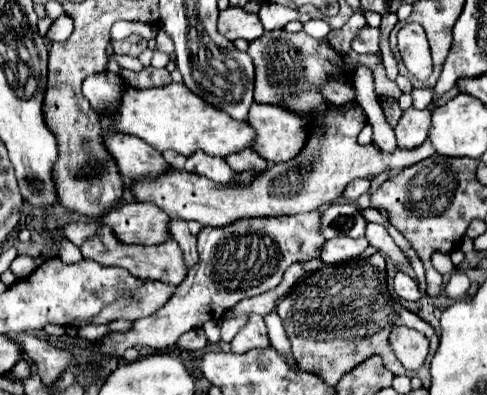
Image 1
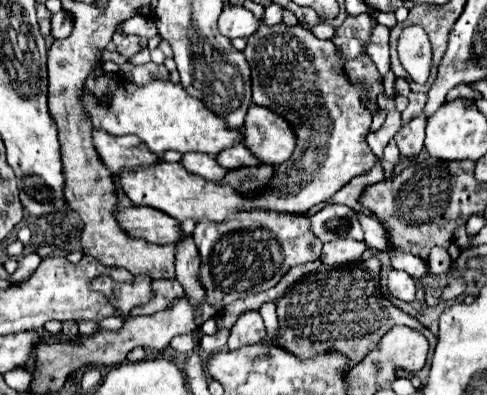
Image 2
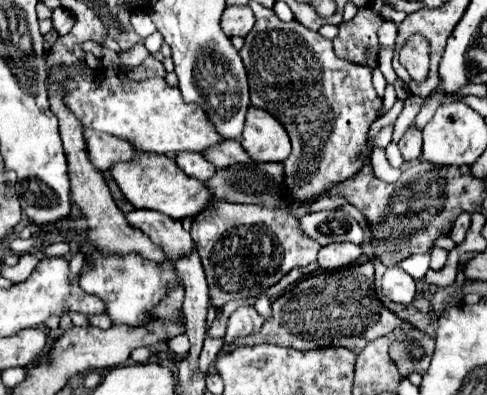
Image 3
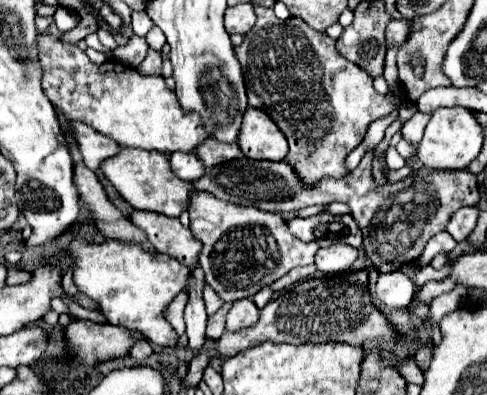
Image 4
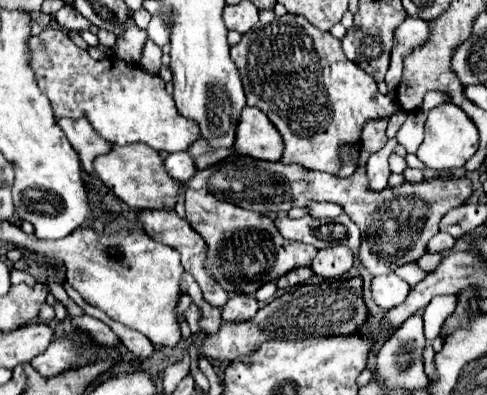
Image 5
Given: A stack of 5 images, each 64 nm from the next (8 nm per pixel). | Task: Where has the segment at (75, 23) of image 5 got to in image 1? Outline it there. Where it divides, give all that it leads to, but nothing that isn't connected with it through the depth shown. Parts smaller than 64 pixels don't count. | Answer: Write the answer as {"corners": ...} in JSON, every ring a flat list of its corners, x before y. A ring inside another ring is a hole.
{"corners":[[62,14,62,16,58,16,58,18,52,22,52,26,50,26,50,30,48,30,46,36,48,36,52,42,62,42,62,40,66,40,70,34,72,34,72,18,66,16,66,14]]}

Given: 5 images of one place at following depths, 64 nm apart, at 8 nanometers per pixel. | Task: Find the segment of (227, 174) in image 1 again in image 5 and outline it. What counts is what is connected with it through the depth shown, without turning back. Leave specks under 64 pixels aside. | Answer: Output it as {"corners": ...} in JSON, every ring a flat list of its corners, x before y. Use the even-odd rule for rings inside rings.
{"corners":[[186,152,168,154,168,158,164,160,164,166,166,166,166,172,178,182,188,182,196,172,196,166]]}

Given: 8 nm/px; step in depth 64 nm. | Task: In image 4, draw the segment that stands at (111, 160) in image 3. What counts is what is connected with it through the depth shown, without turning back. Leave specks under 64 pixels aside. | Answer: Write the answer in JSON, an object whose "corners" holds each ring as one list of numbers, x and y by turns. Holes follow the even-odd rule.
{"corners":[[66,122,74,144,78,146,84,166,88,166,90,170,98,170,100,160,106,160,114,154,118,154,118,144,106,136,102,136,100,132,96,132,94,128,88,128,88,124,84,122]]}

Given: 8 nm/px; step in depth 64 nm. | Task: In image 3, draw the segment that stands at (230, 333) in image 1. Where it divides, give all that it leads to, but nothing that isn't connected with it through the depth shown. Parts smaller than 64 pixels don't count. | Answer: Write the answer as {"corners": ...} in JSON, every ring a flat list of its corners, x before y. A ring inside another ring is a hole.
{"corners":[[206,336,206,340,204,340,204,348,202,348,202,352,200,352,200,360,198,360,200,374,206,374,206,372,208,372,210,364,216,362,220,350,222,350,222,338,220,338,220,340,214,340,214,338]]}

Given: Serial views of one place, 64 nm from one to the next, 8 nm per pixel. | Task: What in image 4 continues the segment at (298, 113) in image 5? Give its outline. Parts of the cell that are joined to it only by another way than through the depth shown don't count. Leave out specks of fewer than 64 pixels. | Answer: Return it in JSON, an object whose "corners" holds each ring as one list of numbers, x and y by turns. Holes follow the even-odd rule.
{"corners":[[256,6,256,16,258,20,244,36,244,42,234,48,244,72,248,104,264,110,284,132,290,144,290,152,284,162,288,162,306,184,314,184,322,176,344,178,348,174,344,168,344,158,364,140,370,122,388,116,396,108,394,98,390,94,378,94,372,86,372,76,340,56,336,52,336,42,328,34,312,30,304,24,304,20,294,16,284,22,276,20,276,14,270,8]]}

